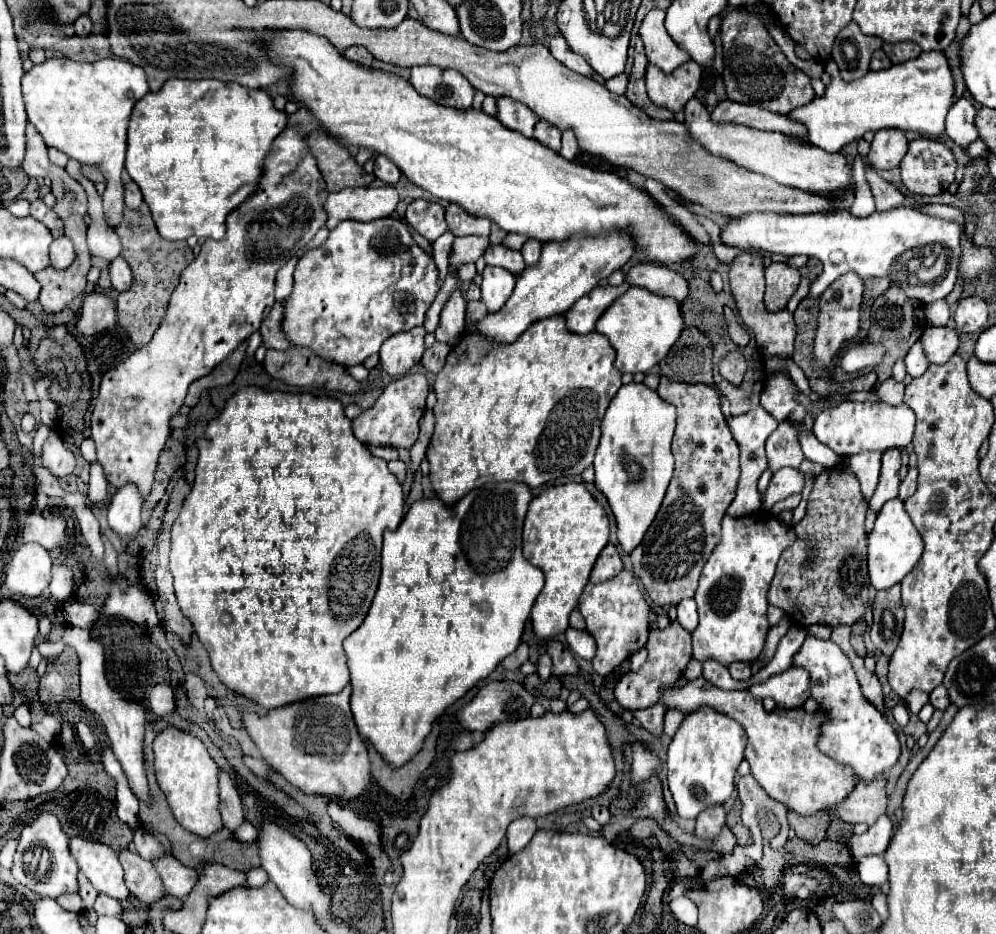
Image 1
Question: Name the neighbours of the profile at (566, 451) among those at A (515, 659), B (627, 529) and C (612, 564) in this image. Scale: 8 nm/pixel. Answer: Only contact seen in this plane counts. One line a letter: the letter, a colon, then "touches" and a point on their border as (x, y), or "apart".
A: apart
B: touches (600, 424)
C: apart

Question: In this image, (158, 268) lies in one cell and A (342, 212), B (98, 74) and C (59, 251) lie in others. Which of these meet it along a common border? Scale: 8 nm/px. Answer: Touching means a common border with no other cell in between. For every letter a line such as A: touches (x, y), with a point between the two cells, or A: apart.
A: apart
B: touches (121, 218)
C: apart

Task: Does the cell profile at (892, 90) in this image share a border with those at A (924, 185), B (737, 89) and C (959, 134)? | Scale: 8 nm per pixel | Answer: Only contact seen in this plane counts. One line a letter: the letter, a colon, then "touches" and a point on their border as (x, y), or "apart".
A: touches (930, 137)
B: touches (800, 106)
C: touches (945, 117)

